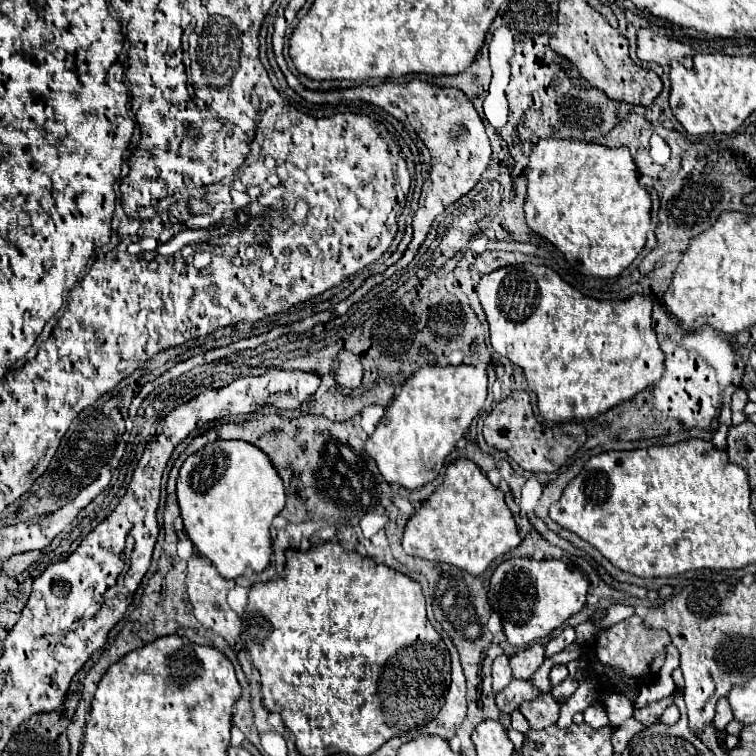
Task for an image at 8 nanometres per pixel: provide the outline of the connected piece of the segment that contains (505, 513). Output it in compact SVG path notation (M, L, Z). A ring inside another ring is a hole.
M457 459L451 463L443 475L443 483L433 491L433 495L419 507L419 511L407 521L405 535L403 535L403 549L407 555L449 563L459 567L471 575L481 575L497 557L515 549L521 543L517 533L517 525L509 507L505 505L503 491L493 487L489 479L481 473L481 469L469 459Z

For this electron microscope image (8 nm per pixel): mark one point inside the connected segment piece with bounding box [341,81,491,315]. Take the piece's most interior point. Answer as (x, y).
(443, 118)

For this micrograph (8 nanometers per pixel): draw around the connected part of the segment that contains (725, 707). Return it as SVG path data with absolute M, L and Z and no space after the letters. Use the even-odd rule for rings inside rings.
M727 697L717 699L717 713L715 713L715 721L713 721L715 729L723 731L731 719L733 719L733 711L731 711L731 707L729 707Z

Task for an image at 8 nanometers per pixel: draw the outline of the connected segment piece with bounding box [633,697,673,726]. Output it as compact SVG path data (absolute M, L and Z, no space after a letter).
M671 697L661 699L661 701L657 701L657 703L649 703L647 707L637 709L637 711L633 713L633 717L635 717L639 723L643 723L643 725L653 725L657 723L659 715L665 711L665 707L667 707L667 705L671 705L671 703L673 703L673 701L671 701Z

